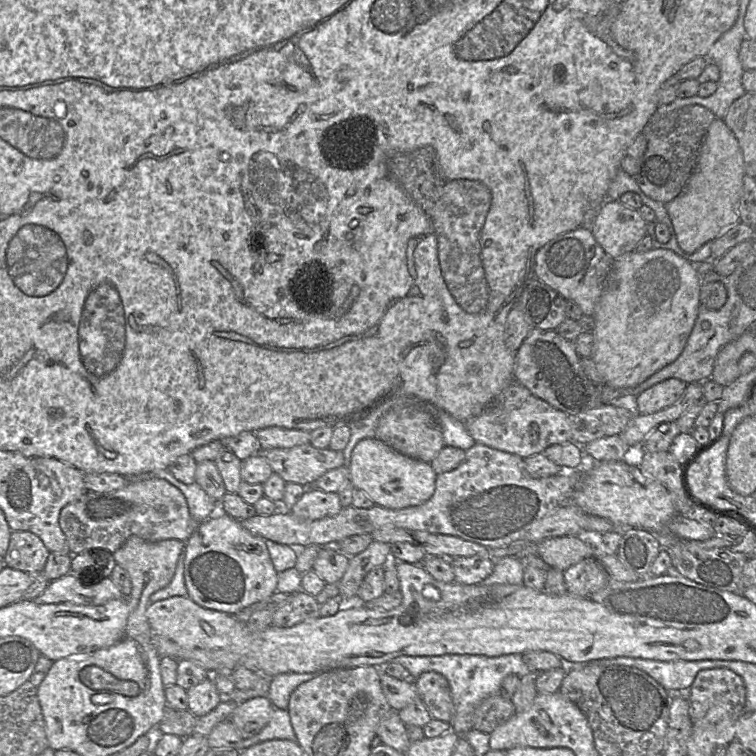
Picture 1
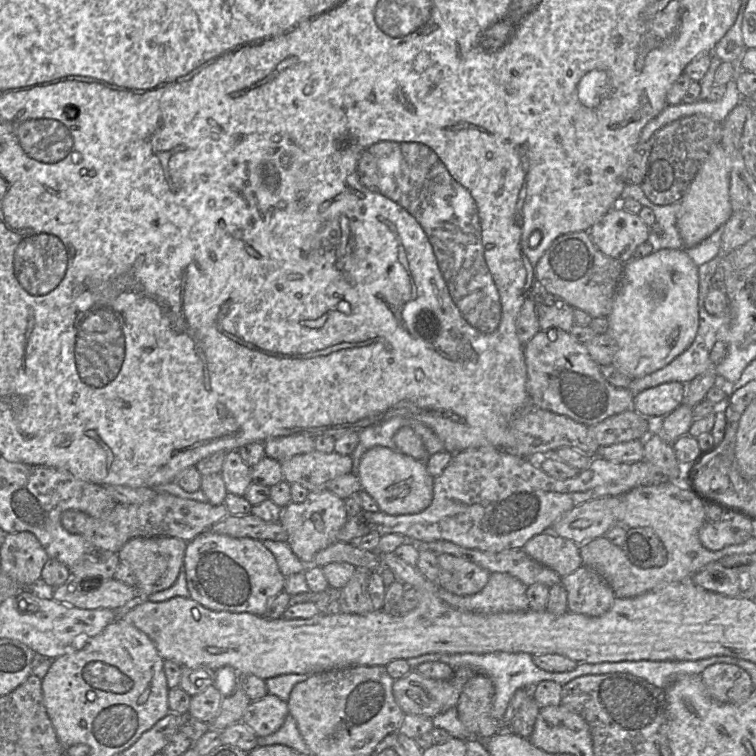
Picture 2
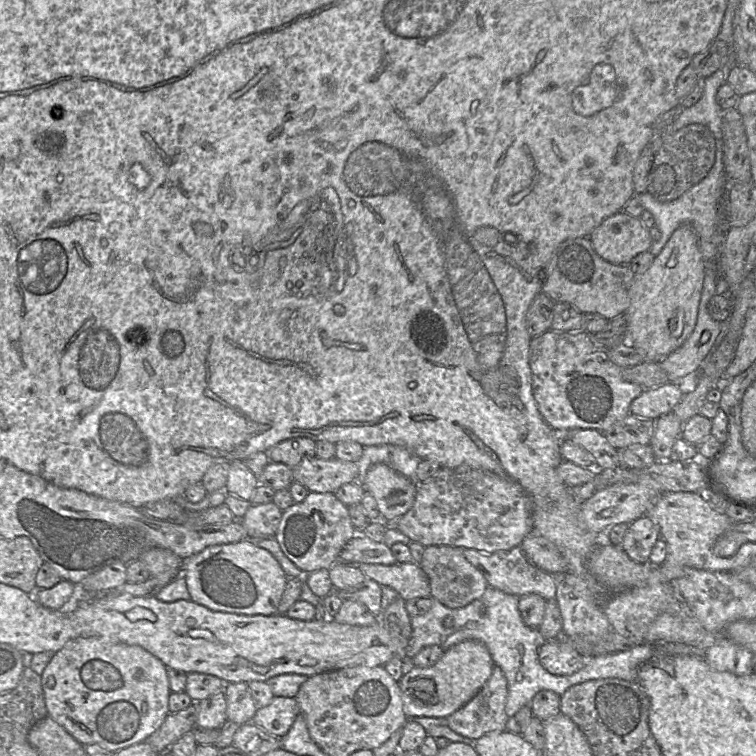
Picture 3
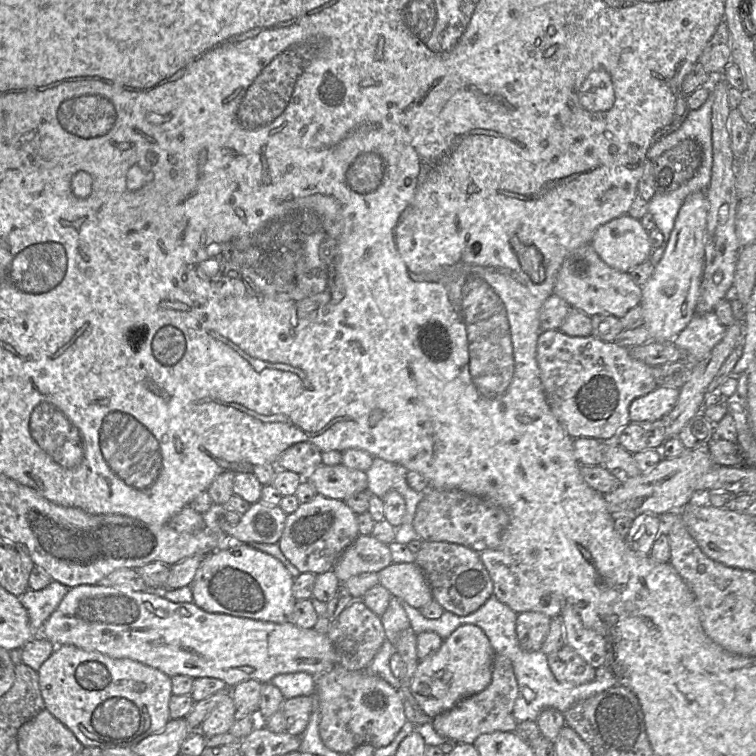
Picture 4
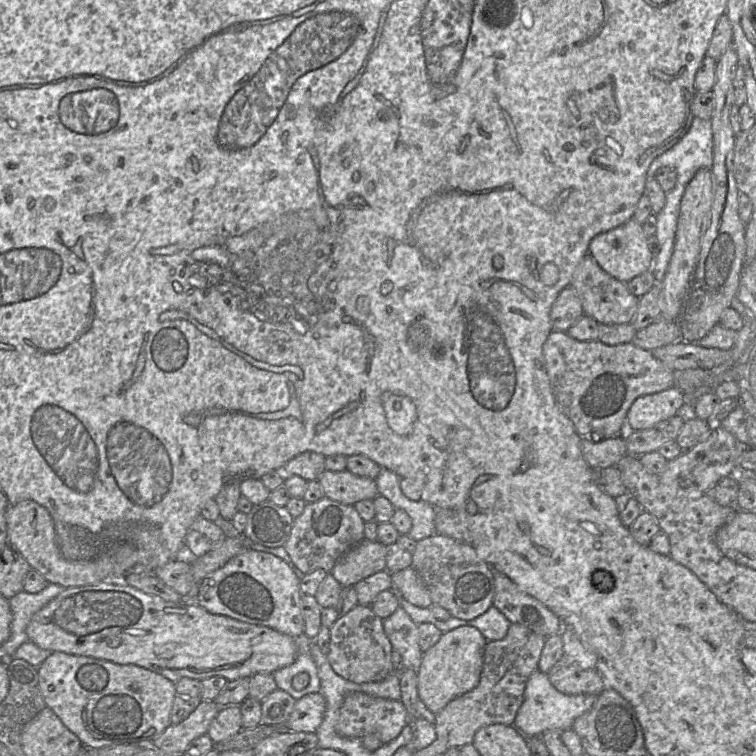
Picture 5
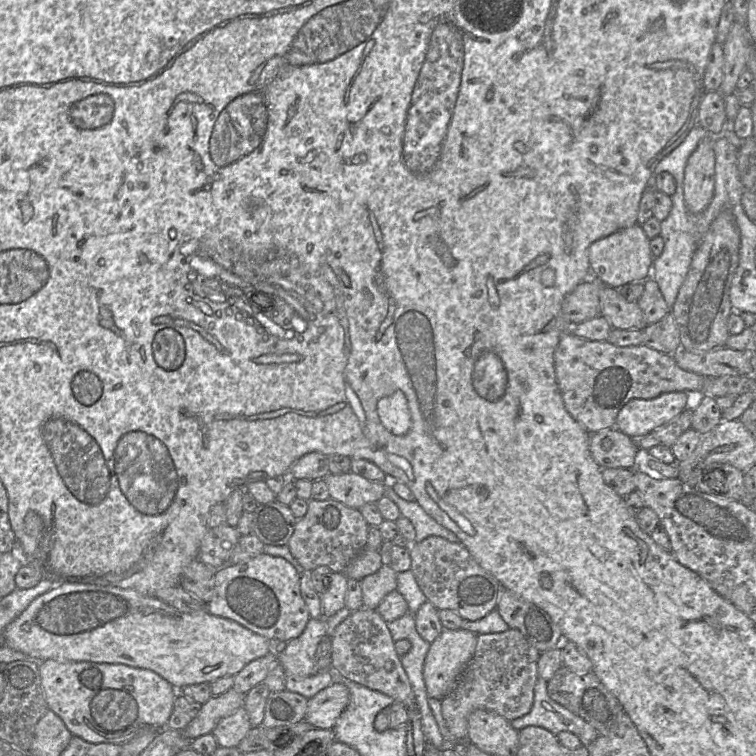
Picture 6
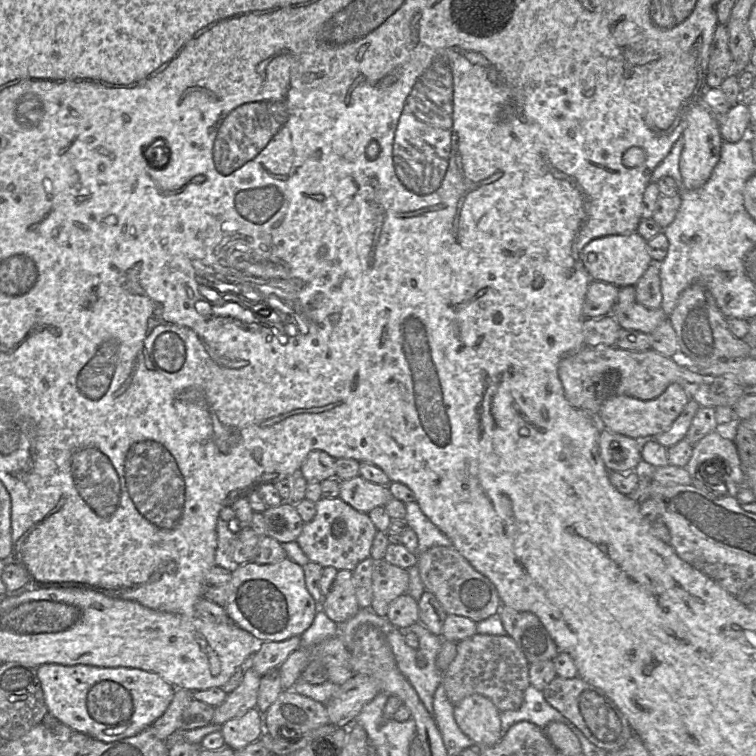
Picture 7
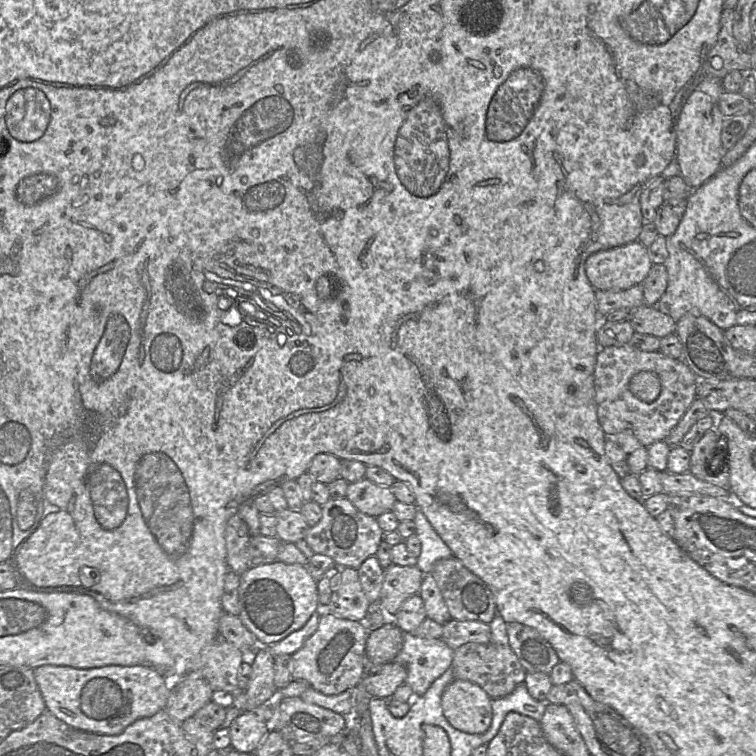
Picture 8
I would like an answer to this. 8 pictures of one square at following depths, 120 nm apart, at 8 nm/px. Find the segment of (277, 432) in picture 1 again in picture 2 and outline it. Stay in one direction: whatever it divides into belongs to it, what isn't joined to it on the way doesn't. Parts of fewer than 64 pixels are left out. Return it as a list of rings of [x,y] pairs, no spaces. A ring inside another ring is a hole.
[[[292,434],[274,437],[263,442],[265,456],[283,461],[295,455],[315,450],[314,437],[309,434]]]

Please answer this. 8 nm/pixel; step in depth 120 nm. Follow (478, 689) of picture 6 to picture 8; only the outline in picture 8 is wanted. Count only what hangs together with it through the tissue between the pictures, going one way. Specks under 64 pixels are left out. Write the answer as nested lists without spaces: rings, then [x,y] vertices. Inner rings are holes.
[[[469,642],[455,649],[451,670],[454,679],[477,684],[491,699],[502,698],[512,693],[518,685],[524,684],[527,674],[510,646],[495,643]]]

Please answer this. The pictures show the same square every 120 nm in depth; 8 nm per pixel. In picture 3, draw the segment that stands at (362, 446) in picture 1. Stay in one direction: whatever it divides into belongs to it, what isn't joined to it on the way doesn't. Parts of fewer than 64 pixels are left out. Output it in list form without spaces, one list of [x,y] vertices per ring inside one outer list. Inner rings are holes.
[[[385,464],[372,465],[364,479],[366,493],[376,500],[381,519],[394,522],[406,514],[414,504],[417,486],[409,478]]]

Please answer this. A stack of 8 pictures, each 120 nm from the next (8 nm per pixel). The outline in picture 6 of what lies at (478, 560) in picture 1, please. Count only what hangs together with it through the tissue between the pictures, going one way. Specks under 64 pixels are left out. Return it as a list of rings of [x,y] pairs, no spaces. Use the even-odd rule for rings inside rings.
[[[430,536],[410,548],[411,571],[427,600],[438,610],[448,609],[463,620],[477,621],[496,609],[500,584],[472,557],[467,548],[444,538]]]

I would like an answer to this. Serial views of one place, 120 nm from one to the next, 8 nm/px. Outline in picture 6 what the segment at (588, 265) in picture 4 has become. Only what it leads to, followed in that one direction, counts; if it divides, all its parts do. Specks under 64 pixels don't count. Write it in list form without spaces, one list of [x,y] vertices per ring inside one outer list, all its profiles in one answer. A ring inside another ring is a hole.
[[[600,284],[598,295],[600,304],[599,315],[605,317],[612,328],[643,330],[647,326],[643,312],[636,301],[627,301],[617,289],[605,284]]]

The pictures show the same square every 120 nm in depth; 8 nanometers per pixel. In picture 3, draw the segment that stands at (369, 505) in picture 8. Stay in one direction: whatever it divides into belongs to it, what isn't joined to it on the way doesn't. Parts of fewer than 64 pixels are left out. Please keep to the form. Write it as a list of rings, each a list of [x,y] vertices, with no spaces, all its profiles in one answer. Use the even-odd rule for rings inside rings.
[[[317,456],[304,458],[292,468],[293,480],[309,491],[335,493],[343,484],[358,480],[356,463],[334,457],[329,460]]]

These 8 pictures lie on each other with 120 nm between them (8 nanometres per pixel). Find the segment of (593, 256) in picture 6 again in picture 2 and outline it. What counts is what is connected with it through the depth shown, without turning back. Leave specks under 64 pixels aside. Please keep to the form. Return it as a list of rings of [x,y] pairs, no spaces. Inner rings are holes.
[[[620,204],[610,209],[589,230],[592,241],[606,256],[626,263],[633,257],[635,249],[648,241],[650,228],[638,214],[626,211]]]

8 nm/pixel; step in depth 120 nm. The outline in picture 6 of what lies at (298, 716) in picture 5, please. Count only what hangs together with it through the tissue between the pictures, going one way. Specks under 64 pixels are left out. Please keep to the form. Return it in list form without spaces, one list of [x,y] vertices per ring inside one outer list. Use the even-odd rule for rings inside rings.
[[[333,683],[308,700],[305,721],[315,728],[331,730],[349,700],[349,689],[344,684]]]

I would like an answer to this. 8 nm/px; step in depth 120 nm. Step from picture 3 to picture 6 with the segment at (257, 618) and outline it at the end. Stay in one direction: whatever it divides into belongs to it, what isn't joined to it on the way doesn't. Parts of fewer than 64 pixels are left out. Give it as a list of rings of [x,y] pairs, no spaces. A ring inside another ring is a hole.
[[[58,583],[51,590],[35,598],[29,606],[5,628],[4,646],[20,651],[38,661],[52,659],[58,662],[123,664],[130,667],[151,670],[164,678],[176,690],[181,690],[186,686],[195,684],[210,684],[226,676],[236,676],[247,664],[265,656],[276,648],[271,640],[250,631],[233,620],[214,616],[208,613],[207,610],[190,614],[182,613],[157,598],[142,595],[133,589],[121,589],[114,586],[96,584],[68,583]]]

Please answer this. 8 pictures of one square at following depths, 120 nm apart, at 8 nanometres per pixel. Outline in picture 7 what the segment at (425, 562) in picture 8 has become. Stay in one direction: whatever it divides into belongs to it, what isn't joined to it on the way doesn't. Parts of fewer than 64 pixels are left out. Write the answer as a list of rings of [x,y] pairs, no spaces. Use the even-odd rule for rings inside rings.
[[[416,502],[406,503],[405,508],[405,521],[418,537],[418,554],[433,546],[452,547],[451,540],[424,515]]]

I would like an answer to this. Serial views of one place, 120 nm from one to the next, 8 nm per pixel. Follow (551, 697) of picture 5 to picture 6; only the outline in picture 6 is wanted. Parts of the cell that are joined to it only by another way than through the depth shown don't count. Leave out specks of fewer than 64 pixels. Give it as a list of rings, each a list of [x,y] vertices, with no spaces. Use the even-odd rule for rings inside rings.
[[[537,678],[531,710],[510,721],[513,729],[520,731],[528,726],[538,726],[556,735],[567,731],[577,736],[582,746],[589,746],[598,736],[597,731],[582,718],[565,709],[547,694],[547,682]]]

